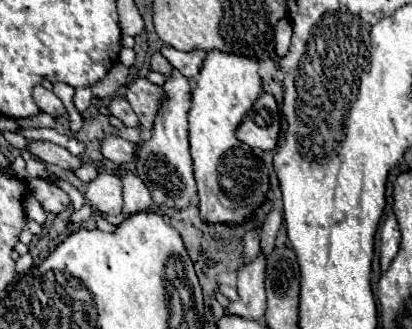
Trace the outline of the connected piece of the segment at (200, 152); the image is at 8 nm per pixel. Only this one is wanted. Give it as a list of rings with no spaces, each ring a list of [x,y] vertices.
[[[218,49],[208,51],[208,55],[206,55],[202,67],[200,67],[200,73],[198,73],[196,81],[194,81],[192,107],[190,107],[190,111],[188,111],[188,123],[190,123],[190,153],[192,153],[192,161],[194,161],[194,177],[196,177],[196,183],[198,183],[200,217],[202,217],[204,221],[210,221],[210,223],[230,223],[230,225],[234,225],[234,223],[244,223],[244,221],[250,217],[252,209],[258,207],[258,205],[264,201],[264,193],[268,191],[268,169],[266,169],[266,165],[262,163],[260,157],[254,157],[254,155],[252,155],[252,149],[250,149],[248,145],[244,145],[242,141],[238,141],[238,139],[234,137],[234,129],[240,125],[242,117],[248,113],[248,109],[252,107],[252,103],[258,99],[260,93],[262,93],[262,79],[260,79],[260,75],[258,75],[258,59],[246,57],[246,55],[234,55],[234,53],[220,53]]]

